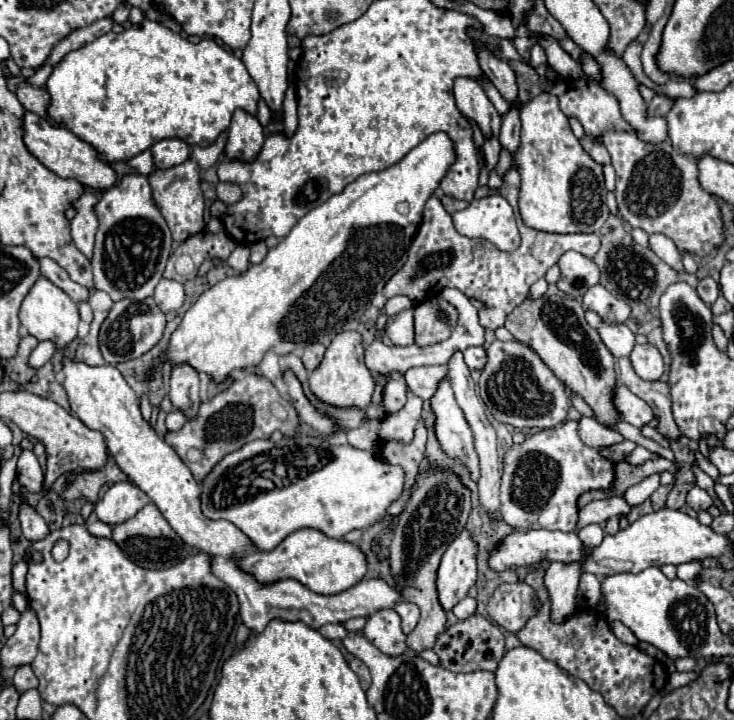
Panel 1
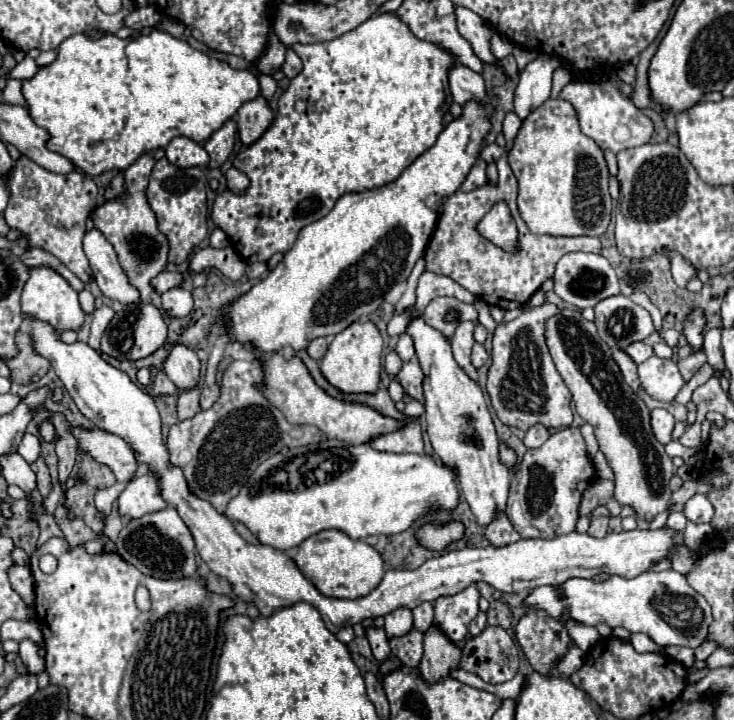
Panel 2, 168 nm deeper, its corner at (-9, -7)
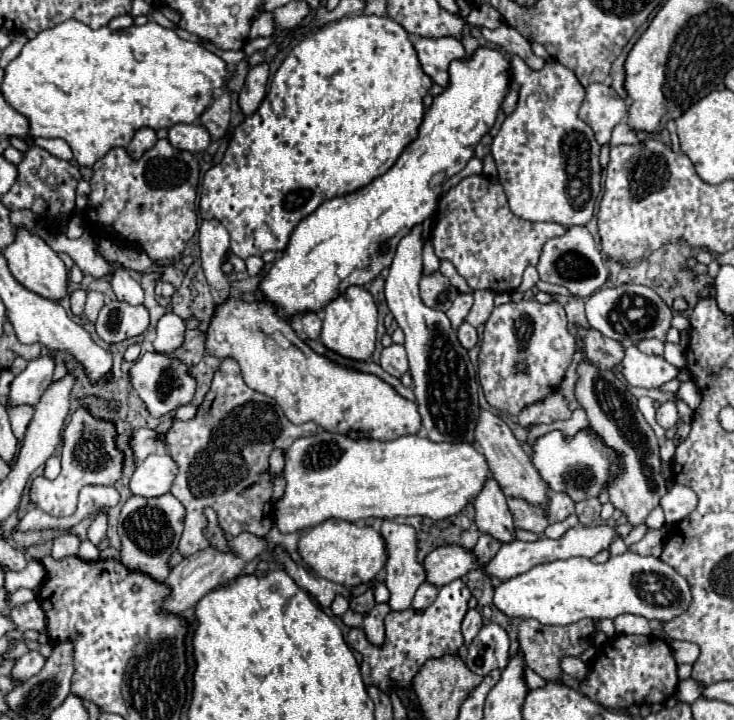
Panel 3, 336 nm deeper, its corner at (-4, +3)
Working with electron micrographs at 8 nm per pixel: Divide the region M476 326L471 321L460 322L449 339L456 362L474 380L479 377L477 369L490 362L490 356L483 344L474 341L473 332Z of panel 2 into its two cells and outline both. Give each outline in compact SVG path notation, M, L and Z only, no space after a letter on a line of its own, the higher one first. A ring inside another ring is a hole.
M471 321L460 322L460 325L456 327L454 334L449 339L456 362L468 374L468 377L474 380L478 380L479 377L477 369L471 362L471 353L475 342L473 332L476 326Z
M474 342L471 353L471 362L476 369L480 369L485 363L490 362L490 356L483 344Z

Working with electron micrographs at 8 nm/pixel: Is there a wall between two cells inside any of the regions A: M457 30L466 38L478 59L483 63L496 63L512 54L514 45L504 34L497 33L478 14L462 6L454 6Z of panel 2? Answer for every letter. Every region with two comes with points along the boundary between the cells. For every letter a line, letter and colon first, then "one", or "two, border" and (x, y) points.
A: two, border (495, 31), (489, 40), (489, 49), (496, 59)

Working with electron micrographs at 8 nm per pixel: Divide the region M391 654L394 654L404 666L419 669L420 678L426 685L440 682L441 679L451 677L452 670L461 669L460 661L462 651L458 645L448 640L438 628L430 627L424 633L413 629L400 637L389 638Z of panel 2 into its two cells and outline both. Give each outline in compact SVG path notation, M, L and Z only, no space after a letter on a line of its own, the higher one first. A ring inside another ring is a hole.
M430 627L424 637L424 654L419 667L420 678L426 685L451 677L452 670L461 669L462 651L438 628Z
M413 629L404 636L389 638L391 654L404 666L419 669L424 654L424 637L424 632Z

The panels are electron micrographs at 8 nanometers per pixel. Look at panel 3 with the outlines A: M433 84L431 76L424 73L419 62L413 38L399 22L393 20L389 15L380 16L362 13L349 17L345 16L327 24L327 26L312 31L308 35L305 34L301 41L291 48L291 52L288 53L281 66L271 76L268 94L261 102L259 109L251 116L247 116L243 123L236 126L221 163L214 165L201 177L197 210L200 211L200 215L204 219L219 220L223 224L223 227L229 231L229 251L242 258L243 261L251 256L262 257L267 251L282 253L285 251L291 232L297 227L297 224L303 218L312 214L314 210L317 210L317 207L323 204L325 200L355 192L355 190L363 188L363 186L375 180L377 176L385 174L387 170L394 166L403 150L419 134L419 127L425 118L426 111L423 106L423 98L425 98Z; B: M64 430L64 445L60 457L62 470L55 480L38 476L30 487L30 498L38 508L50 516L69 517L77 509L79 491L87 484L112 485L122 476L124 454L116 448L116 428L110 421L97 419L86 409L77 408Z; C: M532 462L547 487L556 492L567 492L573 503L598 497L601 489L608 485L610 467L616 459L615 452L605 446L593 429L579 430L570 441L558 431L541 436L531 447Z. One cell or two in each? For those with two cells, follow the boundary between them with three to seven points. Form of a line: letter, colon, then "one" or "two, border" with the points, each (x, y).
A: one
B: one
C: one

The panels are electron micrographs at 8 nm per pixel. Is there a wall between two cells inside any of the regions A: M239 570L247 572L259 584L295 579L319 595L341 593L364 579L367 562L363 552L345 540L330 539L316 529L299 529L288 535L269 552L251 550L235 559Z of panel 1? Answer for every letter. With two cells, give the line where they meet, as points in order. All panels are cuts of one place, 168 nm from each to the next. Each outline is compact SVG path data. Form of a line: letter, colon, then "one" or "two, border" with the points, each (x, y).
A: one

